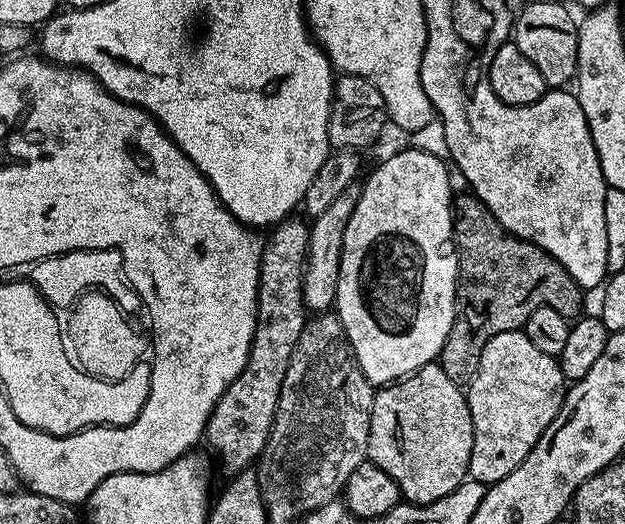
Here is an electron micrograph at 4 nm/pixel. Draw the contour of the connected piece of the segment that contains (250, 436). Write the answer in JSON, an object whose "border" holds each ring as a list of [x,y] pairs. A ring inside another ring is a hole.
{"border":[[[287,217],[281,223],[273,224],[262,249],[262,264],[258,270],[258,324],[250,342],[250,356],[236,381],[224,389],[220,401],[212,409],[206,422],[204,443],[218,454],[226,473],[245,471],[261,455],[264,445],[270,436],[272,421],[276,417],[276,405],[280,401],[280,385],[284,385],[284,373],[288,373],[288,361],[292,357],[292,349],[296,349],[296,341],[300,341],[300,333],[308,318],[308,308],[302,296],[302,274],[306,264],[306,250],[310,228],[307,220]]]}

